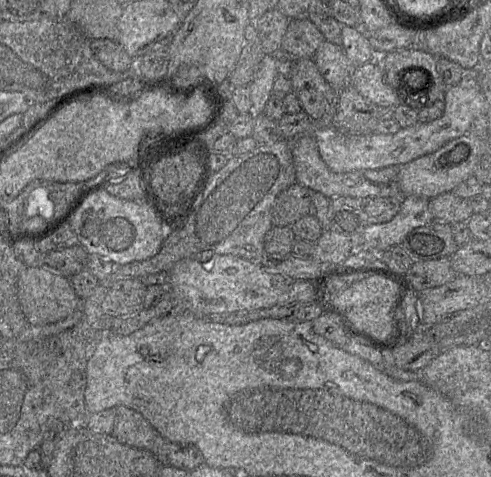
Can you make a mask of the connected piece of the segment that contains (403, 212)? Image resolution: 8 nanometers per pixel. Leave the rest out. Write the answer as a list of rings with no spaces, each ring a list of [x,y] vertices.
[[[419,196],[403,197],[400,210],[392,220],[386,223],[369,223],[363,232],[367,249],[381,254],[394,246],[401,246],[414,229],[434,221],[429,200]]]

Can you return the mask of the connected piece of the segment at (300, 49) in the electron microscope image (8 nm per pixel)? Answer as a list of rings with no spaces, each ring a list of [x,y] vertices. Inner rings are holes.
[[[307,17],[290,20],[281,48],[294,59],[313,58],[325,37]]]

